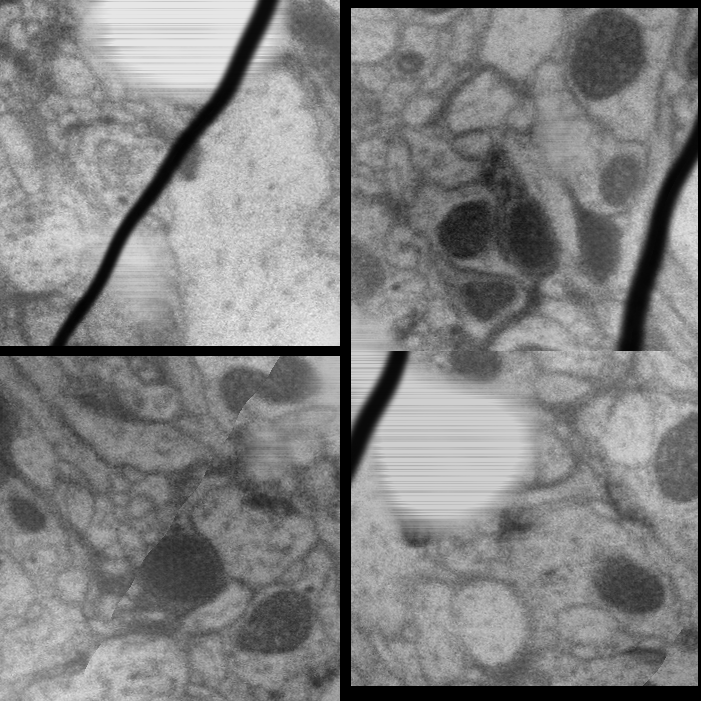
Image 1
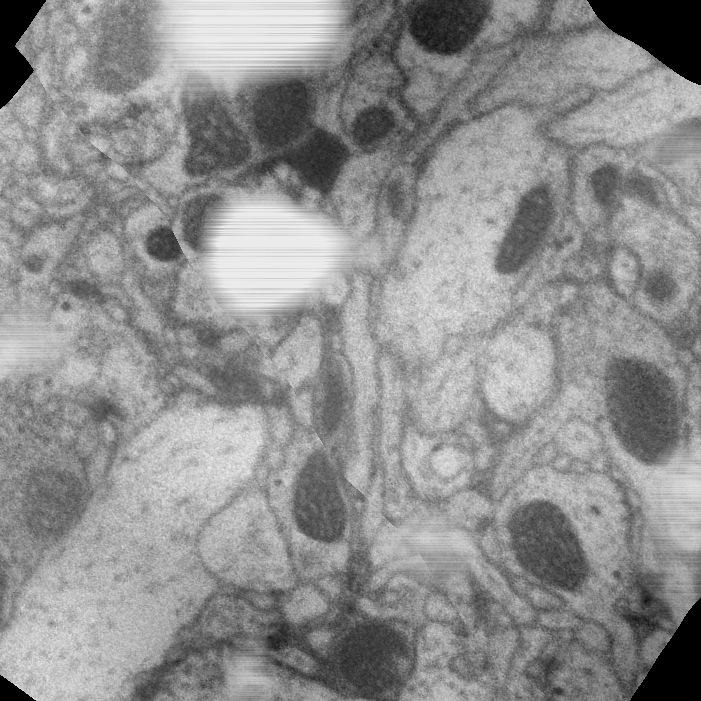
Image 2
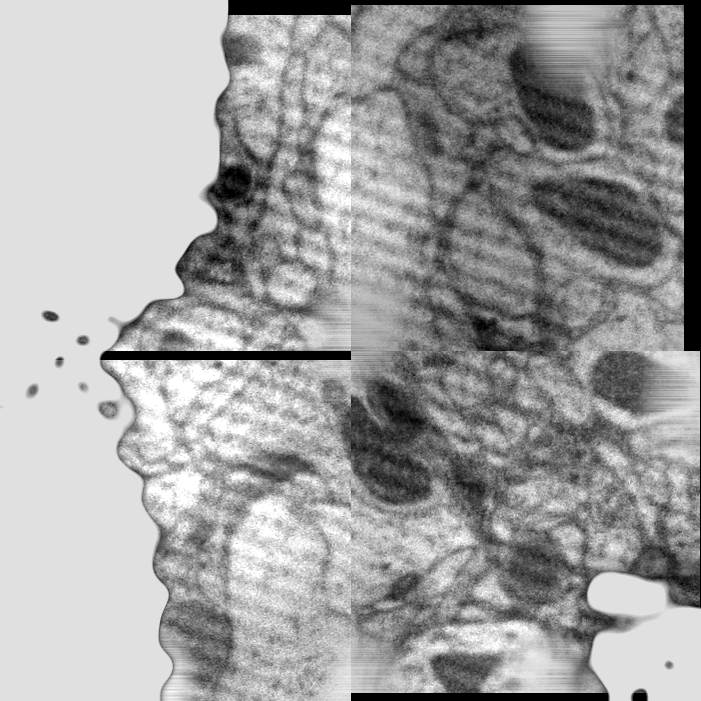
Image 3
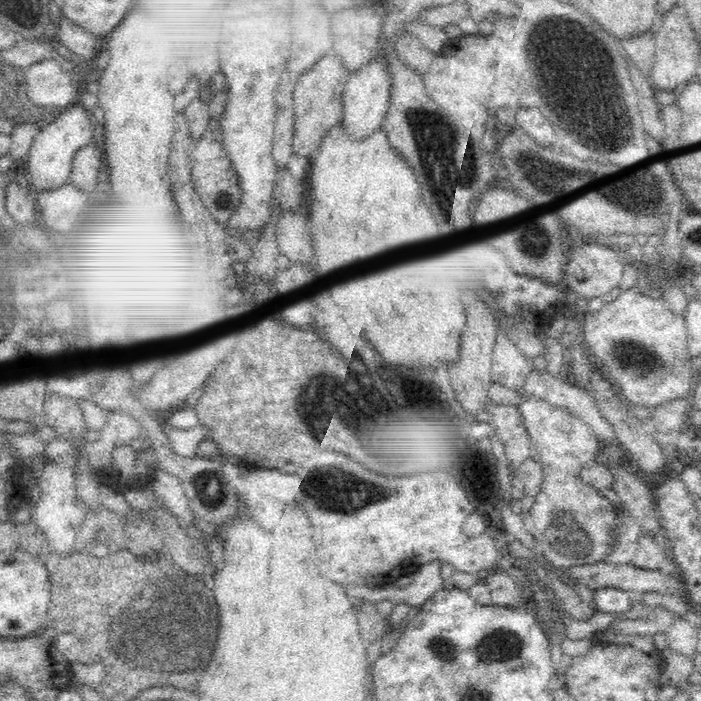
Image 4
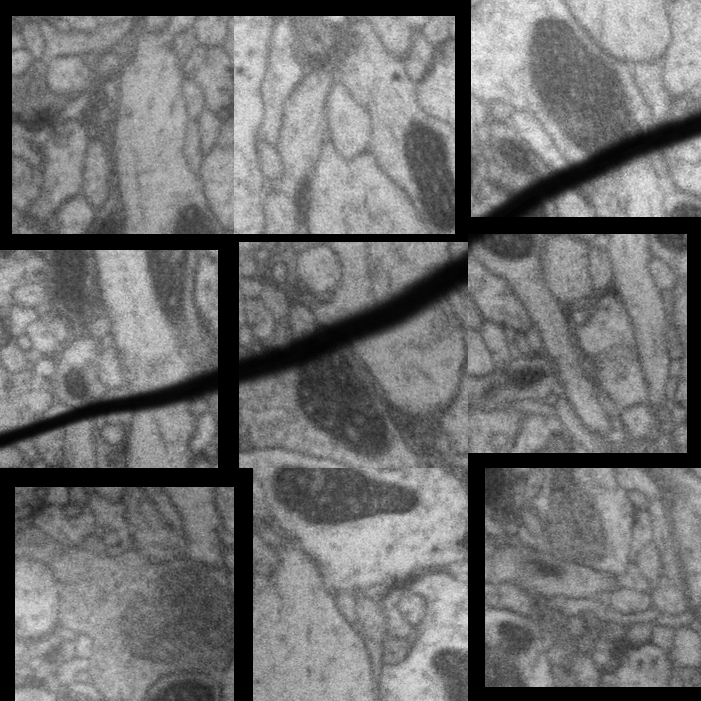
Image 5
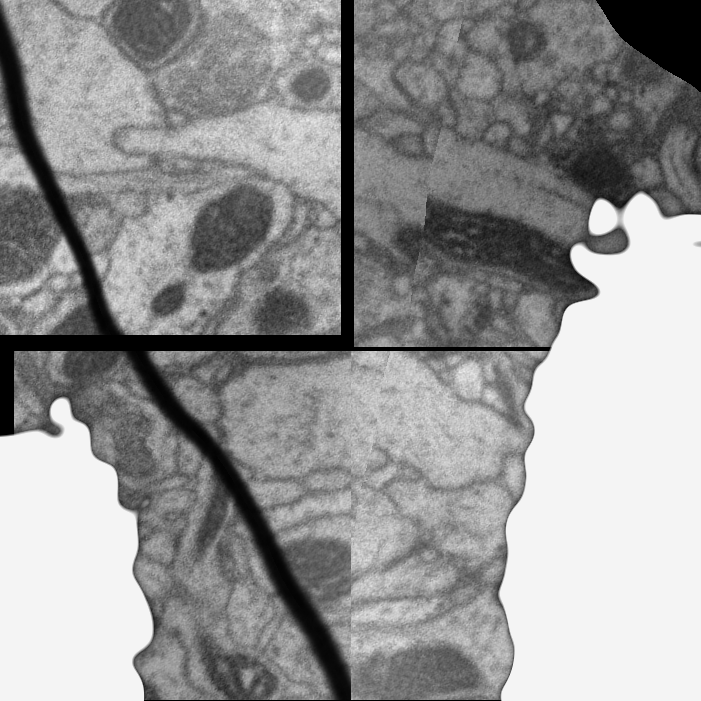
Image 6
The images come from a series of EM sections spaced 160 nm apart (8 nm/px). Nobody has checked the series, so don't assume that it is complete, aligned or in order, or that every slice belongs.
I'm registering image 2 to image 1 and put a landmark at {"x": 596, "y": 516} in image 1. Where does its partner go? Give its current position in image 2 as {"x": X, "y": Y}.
{"x": 661, "y": 359}

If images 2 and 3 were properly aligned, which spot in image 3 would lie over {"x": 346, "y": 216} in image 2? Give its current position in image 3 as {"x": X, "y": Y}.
{"x": 282, "y": 264}

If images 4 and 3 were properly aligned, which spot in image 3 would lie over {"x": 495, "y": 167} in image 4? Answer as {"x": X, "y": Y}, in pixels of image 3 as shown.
{"x": 467, "y": 171}

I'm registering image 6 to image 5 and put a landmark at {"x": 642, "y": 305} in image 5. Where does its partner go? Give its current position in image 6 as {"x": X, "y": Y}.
{"x": 215, "y": 616}

